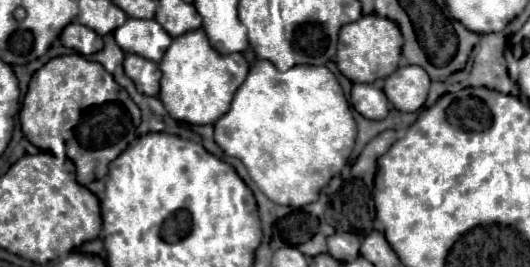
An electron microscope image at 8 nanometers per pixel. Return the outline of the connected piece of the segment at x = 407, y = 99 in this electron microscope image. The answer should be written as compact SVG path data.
M404 66L384 82L384 94L400 112L416 112L428 96L430 78L420 66Z

